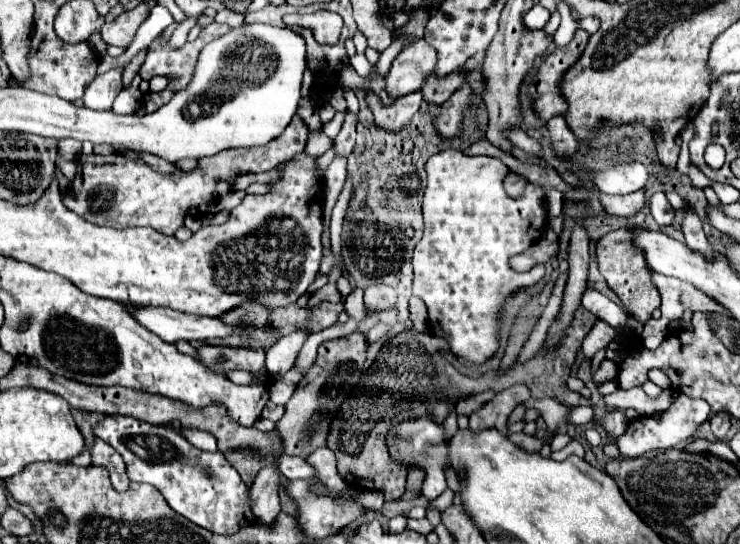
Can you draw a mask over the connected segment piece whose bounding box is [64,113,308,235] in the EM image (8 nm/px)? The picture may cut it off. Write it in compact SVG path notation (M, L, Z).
M296 113L290 125L282 135L272 139L268 145L262 147L250 147L250 149L226 149L216 155L198 159L196 169L182 171L176 169L174 173L158 173L142 159L130 159L130 161L118 161L118 163L100 163L100 157L92 153L90 157L84 157L80 161L82 165L82 185L80 181L74 181L78 185L72 185L72 195L64 197L66 207L74 213L82 215L84 219L106 225L114 229L126 229L126 227L152 227L166 235L174 235L178 227L184 223L184 215L188 211L194 211L192 215L200 213L202 203L212 203L218 197L216 185L218 181L226 181L230 187L234 185L234 179L240 173L252 171L262 173L270 171L276 165L284 163L286 159L292 159L294 155L304 151L308 139L308 125L302 121L302 117Z

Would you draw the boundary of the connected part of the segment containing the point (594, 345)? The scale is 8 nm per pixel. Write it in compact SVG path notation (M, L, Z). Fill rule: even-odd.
M598 319L596 325L592 327L592 331L586 335L584 343L582 343L582 353L586 359L592 359L600 349L608 346L615 338L616 334L612 334L612 327L607 327L607 323Z

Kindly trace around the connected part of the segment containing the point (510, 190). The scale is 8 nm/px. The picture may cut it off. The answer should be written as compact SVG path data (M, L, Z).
M510 171L510 173L506 175L506 179L504 179L504 189L506 189L506 193L508 193L510 197L518 197L518 195L522 195L524 189L526 189L526 185L528 185L526 177L518 175L516 171Z

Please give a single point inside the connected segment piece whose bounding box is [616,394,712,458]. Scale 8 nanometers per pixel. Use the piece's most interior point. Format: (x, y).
(680, 422)

